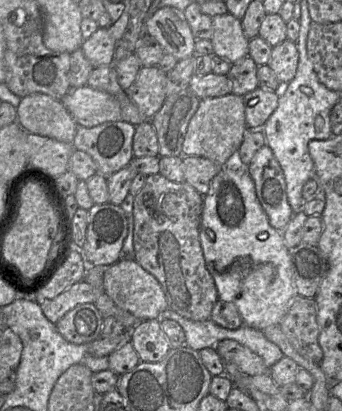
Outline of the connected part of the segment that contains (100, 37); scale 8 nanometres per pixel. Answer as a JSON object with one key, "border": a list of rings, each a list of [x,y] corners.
{"border":[[[103,27],[84,40],[81,48],[87,60],[96,68],[114,65],[116,45],[117,41]]]}

